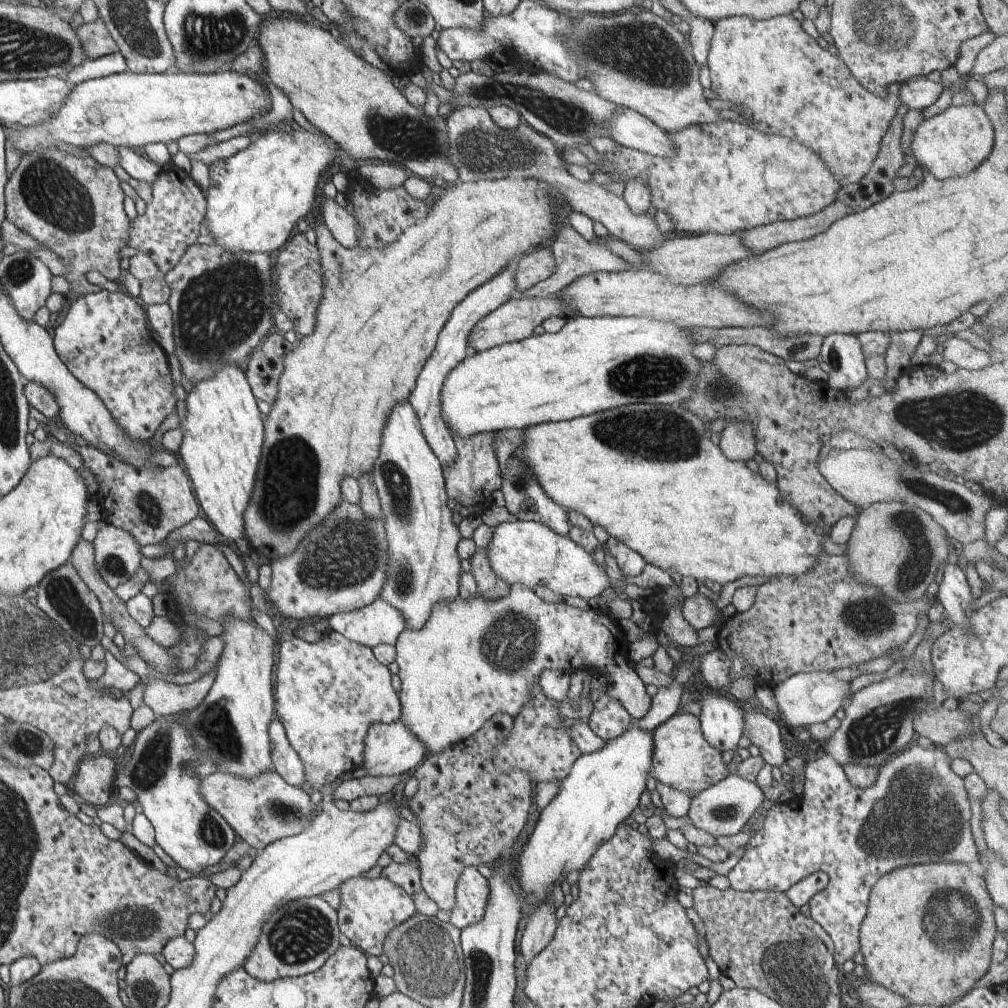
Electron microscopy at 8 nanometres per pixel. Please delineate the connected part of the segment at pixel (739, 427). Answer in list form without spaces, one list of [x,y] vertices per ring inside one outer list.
[[[740,419],[730,421],[721,432],[718,446],[722,454],[731,461],[746,462],[753,458],[757,452],[753,432],[752,422],[747,423]]]

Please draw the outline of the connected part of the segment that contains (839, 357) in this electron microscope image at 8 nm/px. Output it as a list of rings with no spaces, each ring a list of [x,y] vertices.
[[[832,333],[826,335],[823,339],[820,354],[820,358],[826,361],[824,366],[828,368],[829,379],[826,382],[828,387],[845,393],[846,388],[850,388],[851,386],[857,388],[871,383],[867,366],[865,365],[866,356],[857,335],[851,335],[850,333]]]

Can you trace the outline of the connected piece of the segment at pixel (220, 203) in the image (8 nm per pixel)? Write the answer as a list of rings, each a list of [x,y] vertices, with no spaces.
[[[293,125],[293,127],[294,130],[290,133],[278,128],[266,131],[265,133],[262,133],[260,138],[253,142],[247,149],[238,152],[235,155],[229,156],[228,158],[215,160],[209,164],[210,185],[208,186],[208,194],[206,194],[208,203],[205,210],[205,220],[208,232],[215,237],[216,245],[220,245],[223,249],[226,249],[231,253],[268,253],[274,255],[283,244],[286,244],[286,240],[290,238],[290,234],[292,234],[292,230],[294,230],[296,222],[298,222],[300,218],[304,218],[304,216],[312,210],[314,200],[316,200],[318,178],[320,178],[320,174],[328,168],[328,165],[332,164],[334,157],[338,156],[338,144],[332,141],[326,142],[324,134],[318,136],[318,134],[308,132],[296,125]]]

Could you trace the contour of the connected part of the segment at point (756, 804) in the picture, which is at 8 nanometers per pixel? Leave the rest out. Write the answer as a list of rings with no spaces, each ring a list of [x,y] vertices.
[[[732,772],[691,799],[687,815],[692,821],[692,826],[705,830],[718,838],[719,836],[732,836],[745,830],[765,806],[763,793],[758,784],[747,781]]]

